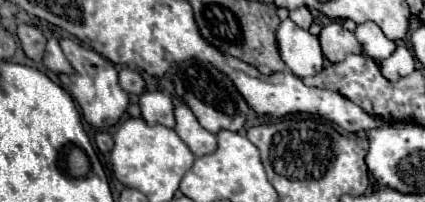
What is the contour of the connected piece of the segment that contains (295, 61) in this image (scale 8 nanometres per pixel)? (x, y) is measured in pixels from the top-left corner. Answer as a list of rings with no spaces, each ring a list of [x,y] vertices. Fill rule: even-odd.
[[[289,18],[283,20],[277,30],[277,46],[283,62],[295,76],[307,78],[323,70],[319,38],[309,34],[307,30],[301,30]]]

